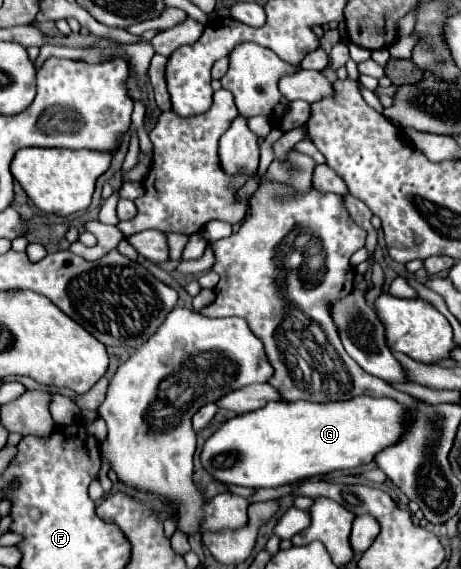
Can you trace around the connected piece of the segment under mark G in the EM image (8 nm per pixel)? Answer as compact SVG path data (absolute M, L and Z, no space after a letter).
M354 397L342 403L308 403L308 401L272 401L256 411L236 415L222 423L202 447L202 467L220 483L242 487L282 487L308 477L326 475L336 469L352 469L370 463L374 453L396 443L404 431L406 409L390 397Z

